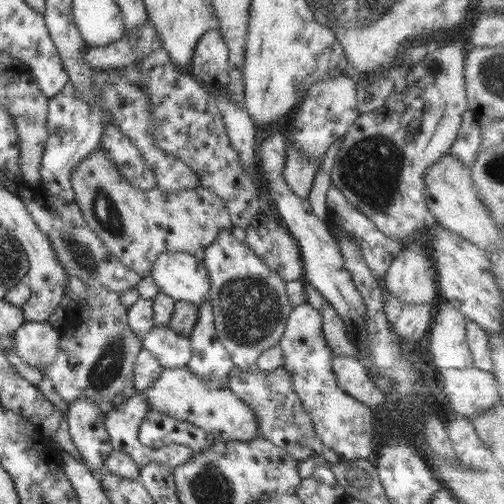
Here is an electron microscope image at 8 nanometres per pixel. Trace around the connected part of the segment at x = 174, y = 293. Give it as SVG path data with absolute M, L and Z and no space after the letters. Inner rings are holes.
M161 252L152 263L149 275L159 292L175 301L185 300L198 306L208 302L211 282L202 258L187 252Z

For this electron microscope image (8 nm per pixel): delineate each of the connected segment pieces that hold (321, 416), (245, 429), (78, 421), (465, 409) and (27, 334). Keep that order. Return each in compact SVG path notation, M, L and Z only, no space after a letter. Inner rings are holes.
M307 302L293 307L277 345L284 354L284 367L292 374L292 389L300 397L304 411L312 419L314 431L323 444L321 455L334 464L374 457L373 408L358 402L338 387L336 372L332 371L335 354L324 338L320 312Z
M187 367L163 368L160 378L154 382L153 386L140 393L146 395L152 411L194 424L215 439L223 438L224 440L246 442L258 436L256 413L246 403L242 403L236 394L232 393L228 384L210 385L204 383Z
M77 399L68 405L70 438L78 448L85 466L92 472L103 466L113 451L108 431L104 427L106 414L88 399Z
M468 368L466 370L440 370L444 380L444 393L453 415L466 418L482 416L496 403L502 402L493 373Z
M24 321L12 334L20 359L36 368L50 365L58 354L60 334L45 321Z

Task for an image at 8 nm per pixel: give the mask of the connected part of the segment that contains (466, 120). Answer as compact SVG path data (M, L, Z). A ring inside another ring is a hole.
M466 111L461 122L460 136L450 148L450 154L461 160L468 168L479 154L481 135L481 120L473 111Z

